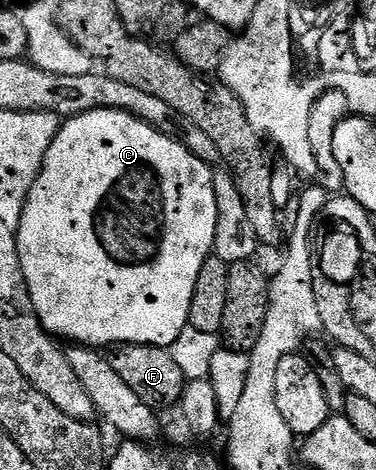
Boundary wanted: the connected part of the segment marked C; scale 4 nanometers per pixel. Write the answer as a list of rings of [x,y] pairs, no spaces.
[[[99,109],[69,117],[60,126],[56,138],[46,151],[46,159],[22,211],[22,223],[16,230],[18,259],[22,263],[22,275],[34,303],[38,319],[49,333],[57,338],[65,337],[68,343],[89,347],[119,347],[122,345],[172,346],[179,333],[189,326],[190,299],[194,299],[194,283],[198,283],[198,271],[202,263],[213,256],[214,231],[218,227],[218,203],[214,199],[212,182],[213,166],[202,163],[182,143],[162,135],[142,119],[113,109]]]

